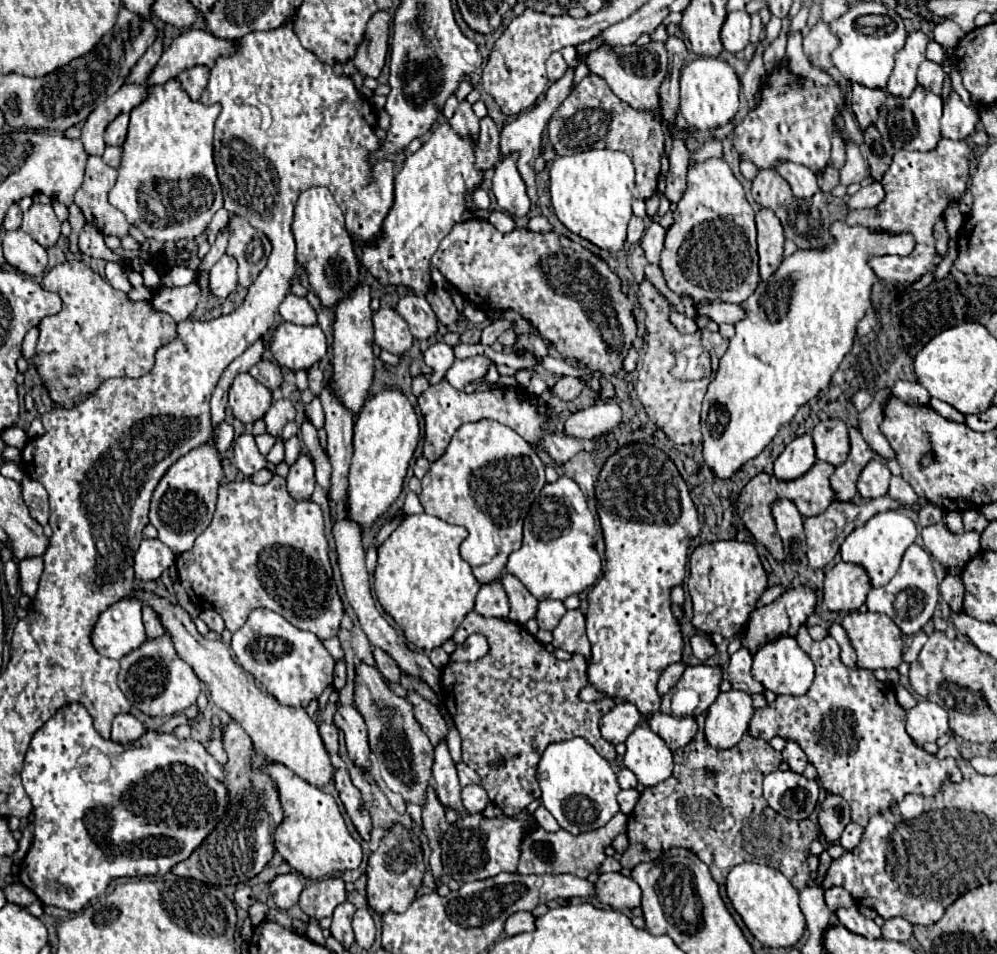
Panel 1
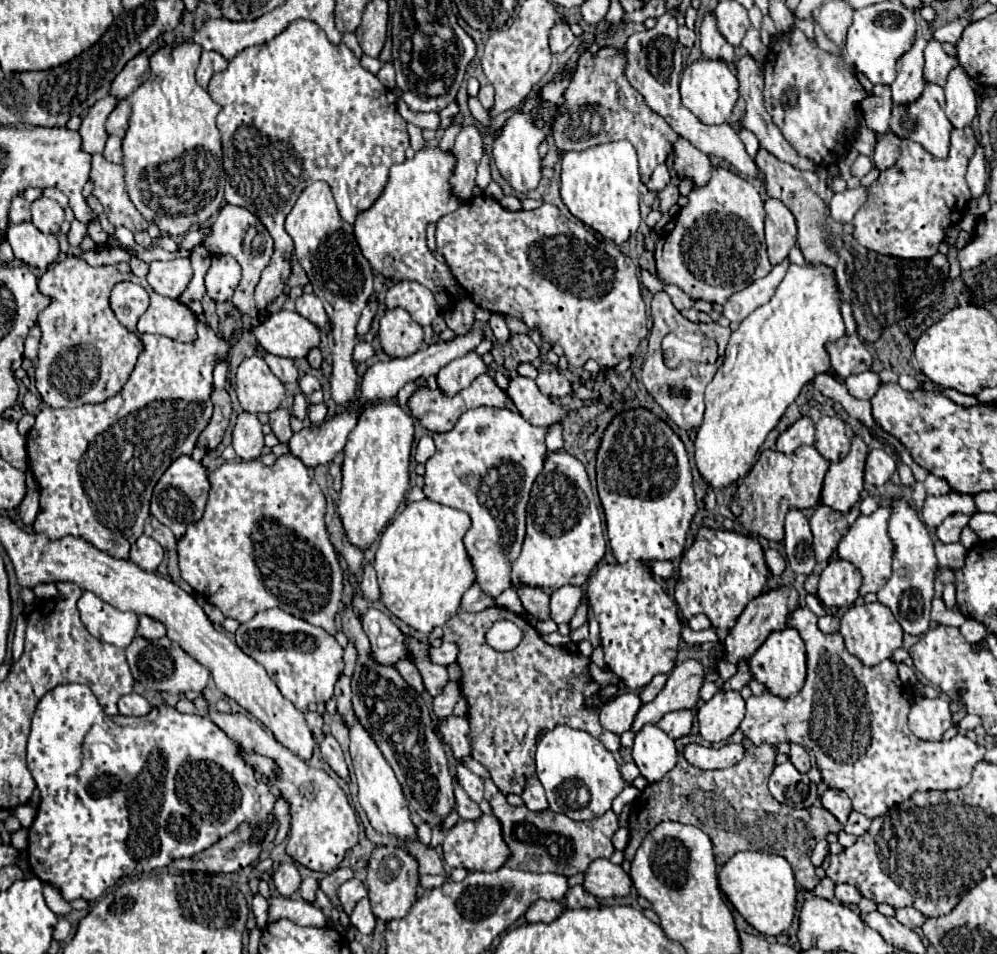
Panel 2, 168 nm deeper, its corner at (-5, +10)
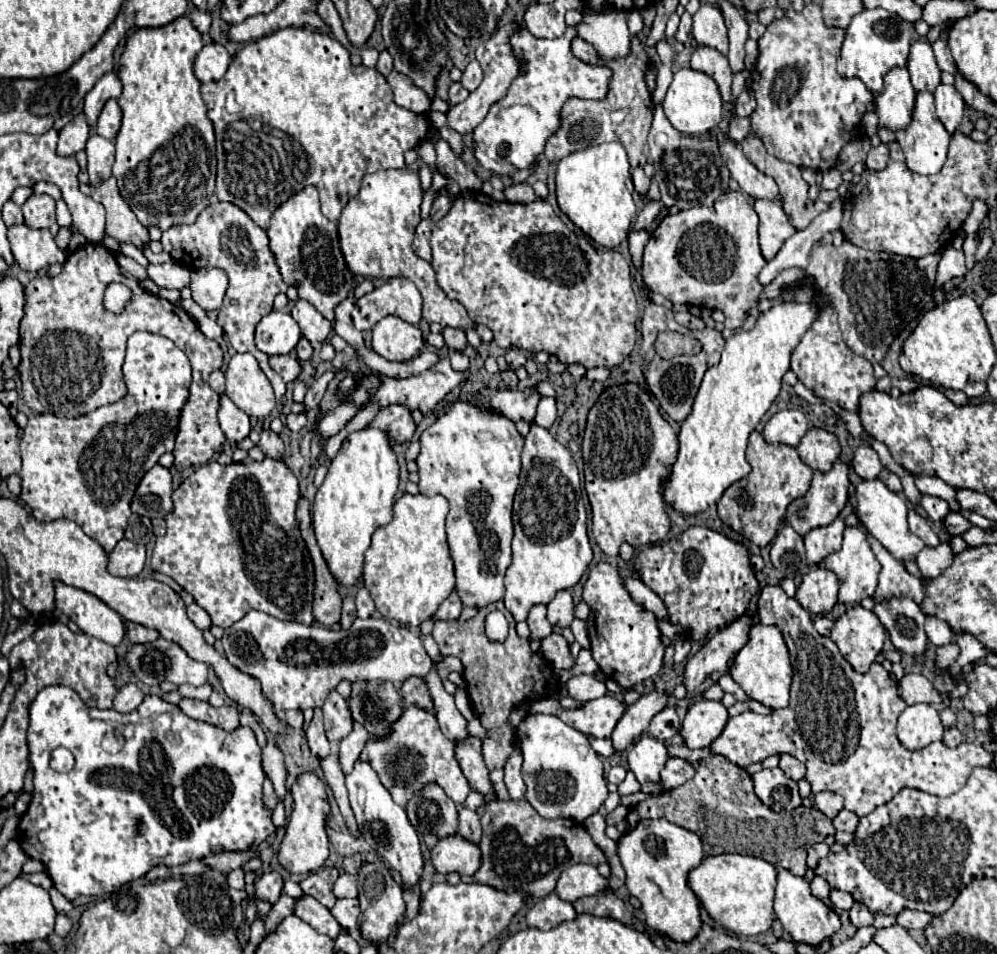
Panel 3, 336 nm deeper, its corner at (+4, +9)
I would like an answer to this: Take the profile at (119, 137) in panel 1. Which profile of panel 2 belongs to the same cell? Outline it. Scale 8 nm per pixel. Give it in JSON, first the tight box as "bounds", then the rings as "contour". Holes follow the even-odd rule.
{"bounds":[106,100,130,136],"contour":[[[120,100],[116,104],[116,108],[112,110],[112,114],[108,116],[108,122],[106,122],[106,130],[108,134],[114,134],[114,136],[124,136],[126,130],[128,130],[128,118],[130,118],[130,104],[126,100]]]}

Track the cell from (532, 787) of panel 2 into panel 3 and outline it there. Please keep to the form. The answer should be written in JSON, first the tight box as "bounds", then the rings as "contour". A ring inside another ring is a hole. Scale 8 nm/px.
{"bounds":[505,751,527,801],"contour":[[[513,751],[513,755],[507,759],[507,765],[505,765],[505,785],[507,785],[513,801],[523,799],[527,793],[527,787],[525,787],[523,777],[521,777],[521,761],[523,761],[521,753]]]}

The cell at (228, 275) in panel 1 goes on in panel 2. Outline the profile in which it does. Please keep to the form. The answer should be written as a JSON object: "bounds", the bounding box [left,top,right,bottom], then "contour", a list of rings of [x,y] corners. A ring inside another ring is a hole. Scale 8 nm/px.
{"bounds":[204,256,240,302],"contour":[[[212,256],[212,264],[204,282],[206,292],[214,302],[226,302],[232,298],[240,282],[240,264],[228,256]]]}

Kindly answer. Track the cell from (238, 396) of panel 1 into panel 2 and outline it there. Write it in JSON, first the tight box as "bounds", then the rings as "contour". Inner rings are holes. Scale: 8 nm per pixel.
{"bounds":[236,356,284,412],"contour":[[[262,356],[246,358],[236,372],[236,396],[244,410],[272,412],[284,400],[284,384],[270,372]]]}

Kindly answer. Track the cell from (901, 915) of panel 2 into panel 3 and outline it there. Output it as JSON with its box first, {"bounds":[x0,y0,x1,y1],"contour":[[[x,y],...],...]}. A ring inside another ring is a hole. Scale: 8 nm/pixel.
{"bounds":[897,909,933,929],"contour":[[[911,909],[901,911],[897,915],[897,923],[905,929],[923,929],[931,919],[933,919],[933,915],[921,913],[921,911],[911,911]]]}

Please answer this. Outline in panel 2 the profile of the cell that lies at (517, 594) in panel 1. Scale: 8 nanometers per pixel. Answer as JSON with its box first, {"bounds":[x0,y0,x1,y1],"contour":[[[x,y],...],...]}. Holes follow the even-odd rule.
{"bounds":[518,586,550,620],"contour":[[[520,586],[518,596],[522,600],[522,606],[526,612],[530,612],[536,620],[548,620],[550,618],[550,596],[544,594],[540,588],[530,588],[530,586]]]}

